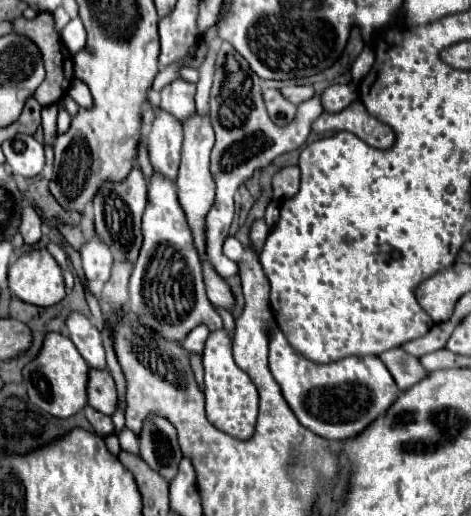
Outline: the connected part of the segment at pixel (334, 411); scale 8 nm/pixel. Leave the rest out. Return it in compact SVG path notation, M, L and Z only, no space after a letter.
M275 330L271 336L269 370L273 378L277 378L277 384L297 420L317 436L331 442L343 442L361 434L361 430L385 414L399 396L395 380L379 356L349 356L331 364L317 364L303 358L287 342L281 330Z

